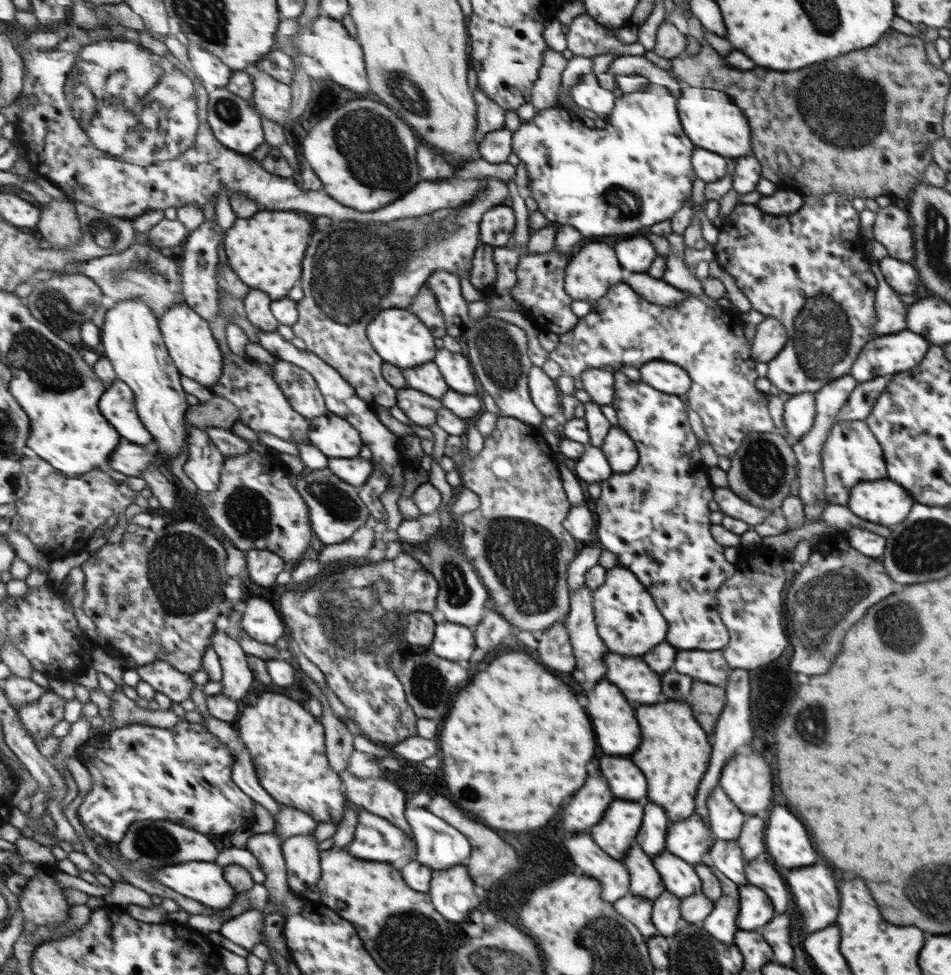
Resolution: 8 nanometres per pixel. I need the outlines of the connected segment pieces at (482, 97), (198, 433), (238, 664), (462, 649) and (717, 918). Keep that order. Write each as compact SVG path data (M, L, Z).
M478 85L474 96L478 106L478 127L474 141L481 143L487 134L506 126L507 112L500 104L491 100Z
M191 426L188 430L189 458L184 464L184 472L199 490L199 496L213 493L219 489L221 471L226 456L213 443L208 430Z
M216 630L211 645L223 670L221 679L223 689L220 693L225 694L227 698L231 698L235 702L241 701L241 698L247 696L249 688L255 682L255 674L247 662L247 653L240 641L231 638L229 634L221 630Z
M446 621L436 624L436 635L433 639L431 650L453 662L465 663L478 647L473 629L465 625Z
M706 852L702 862L707 865L711 872L720 882L721 896L713 902L711 913L703 920L702 928L713 939L720 940L723 944L733 945L733 934L735 934L735 916L737 915L737 886L731 886L729 879L721 874L710 861L710 856Z

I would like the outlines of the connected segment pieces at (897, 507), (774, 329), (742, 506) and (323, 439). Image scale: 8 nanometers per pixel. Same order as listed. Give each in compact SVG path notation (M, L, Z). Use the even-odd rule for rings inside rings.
M885 478L857 483L846 507L867 522L892 527L907 518L914 503L907 489Z
M764 317L756 324L752 344L753 360L759 364L768 363L782 350L786 338L786 330L779 320Z
M717 487L713 491L713 500L724 515L740 520L749 526L763 522L763 519L773 513L771 510L763 510L762 508L751 506L748 502L735 496L728 488Z
M337 413L319 416L310 424L312 444L329 458L357 458L361 454L364 442L359 430Z

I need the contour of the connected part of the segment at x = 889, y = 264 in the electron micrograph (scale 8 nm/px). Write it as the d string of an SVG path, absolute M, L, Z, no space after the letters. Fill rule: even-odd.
M889 256L880 258L877 263L885 282L899 294L912 294L913 290L921 285L911 263L904 263Z

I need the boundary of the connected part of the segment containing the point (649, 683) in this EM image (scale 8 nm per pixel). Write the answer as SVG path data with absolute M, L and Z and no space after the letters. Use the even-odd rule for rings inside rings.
M609 652L604 656L607 673L603 680L617 684L629 702L655 704L659 698L659 676L643 662L641 657L621 656Z

